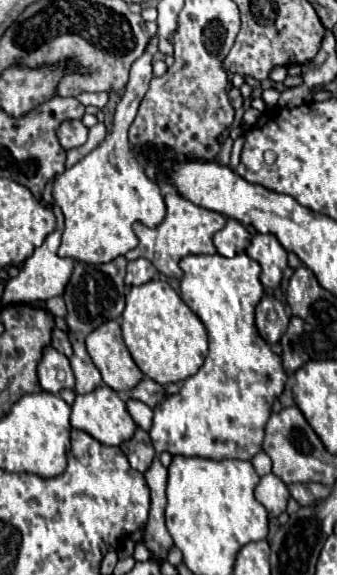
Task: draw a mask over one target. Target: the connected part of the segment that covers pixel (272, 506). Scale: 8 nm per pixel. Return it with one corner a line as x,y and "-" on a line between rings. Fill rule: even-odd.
269,473
269,475
261,477
261,483
255,489
255,497
267,509
269,515
279,517
285,511
287,501
289,501
291,495
289,495
287,485
279,477

